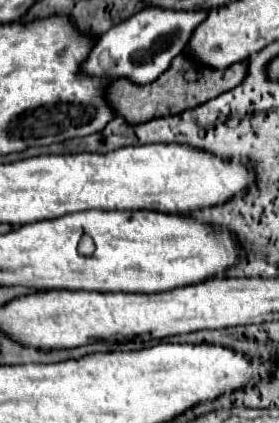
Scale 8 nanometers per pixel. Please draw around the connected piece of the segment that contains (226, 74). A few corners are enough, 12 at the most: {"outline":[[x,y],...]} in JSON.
{"outline":[[181,53],[153,83],[115,79],[129,123],[175,115],[231,91],[245,63],[213,69]]}

